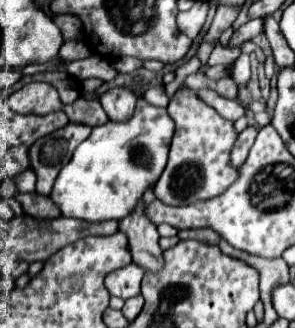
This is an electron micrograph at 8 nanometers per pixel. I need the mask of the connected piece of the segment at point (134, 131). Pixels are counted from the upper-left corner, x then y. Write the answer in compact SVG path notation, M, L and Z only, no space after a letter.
M140 97L128 121L108 121L92 129L90 137L80 143L72 159L60 171L50 199L60 207L64 217L76 217L88 223L124 219L124 215L134 211L146 189L152 189L160 179L172 135L174 121L168 111Z

